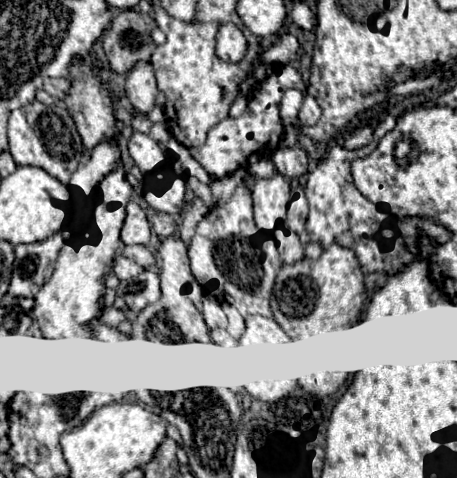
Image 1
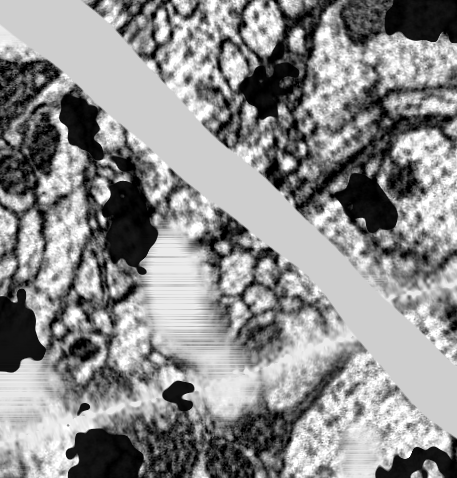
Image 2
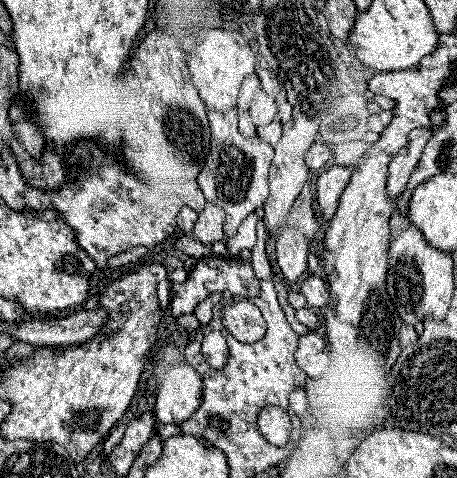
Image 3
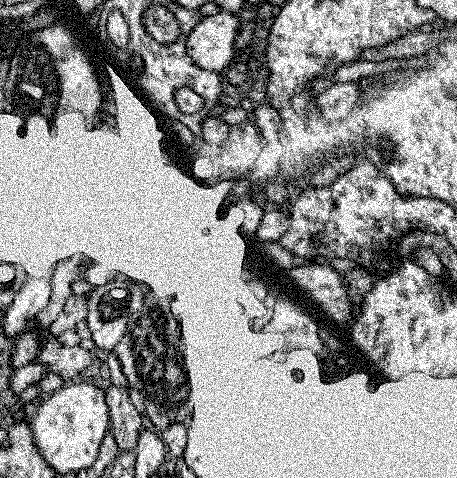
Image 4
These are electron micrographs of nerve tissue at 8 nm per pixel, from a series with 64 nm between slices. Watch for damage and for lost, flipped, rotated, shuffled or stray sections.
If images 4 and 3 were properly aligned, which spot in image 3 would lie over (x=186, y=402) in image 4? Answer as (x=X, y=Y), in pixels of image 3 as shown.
(x=274, y=20)

